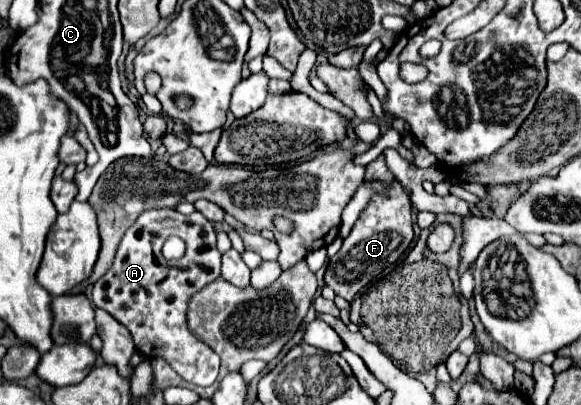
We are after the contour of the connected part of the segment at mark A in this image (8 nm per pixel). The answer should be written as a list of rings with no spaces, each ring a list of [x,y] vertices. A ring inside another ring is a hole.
[[[150,209],[150,211],[144,211],[136,219],[136,223],[124,233],[120,247],[116,251],[112,269],[94,283],[92,303],[94,307],[108,311],[112,317],[116,317],[116,321],[120,321],[128,329],[128,333],[132,333],[132,341],[136,343],[136,349],[140,355],[148,359],[160,357],[168,361],[182,379],[200,387],[208,387],[218,377],[220,359],[206,343],[198,341],[190,333],[186,325],[186,303],[196,291],[200,291],[204,285],[214,281],[218,275],[220,275],[220,251],[216,249],[216,231],[208,219],[204,219],[196,211],[192,215],[180,215],[174,209]],[[172,235],[180,237],[186,243],[184,257],[176,261],[168,261],[162,257],[162,245]]]

